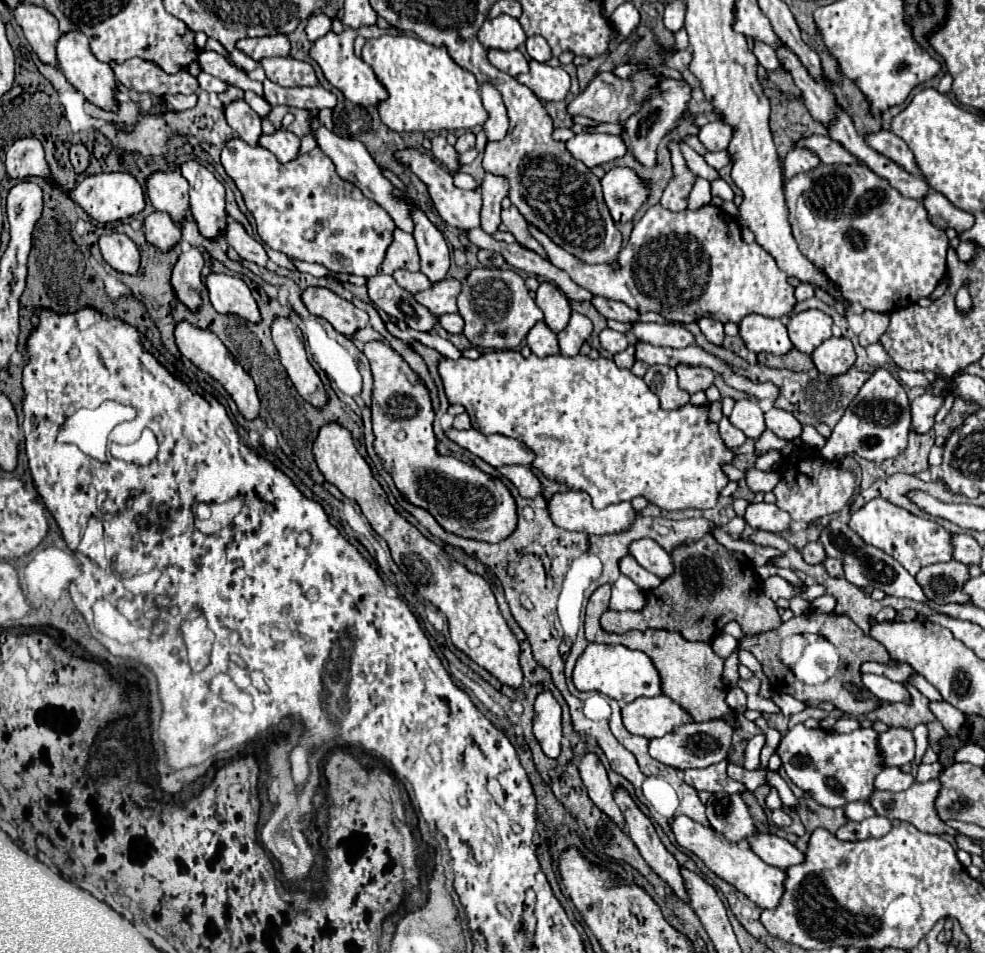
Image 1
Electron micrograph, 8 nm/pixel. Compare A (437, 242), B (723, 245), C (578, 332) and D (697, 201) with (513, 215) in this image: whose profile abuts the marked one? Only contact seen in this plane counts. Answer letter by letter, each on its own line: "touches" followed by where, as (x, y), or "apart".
A: apart
B: touches (535, 239)
C: apart
D: apart

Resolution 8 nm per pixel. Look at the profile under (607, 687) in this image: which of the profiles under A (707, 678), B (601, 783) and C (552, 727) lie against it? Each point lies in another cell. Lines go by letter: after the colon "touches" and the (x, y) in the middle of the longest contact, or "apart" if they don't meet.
A: touches (639, 651)
B: apart
C: apart

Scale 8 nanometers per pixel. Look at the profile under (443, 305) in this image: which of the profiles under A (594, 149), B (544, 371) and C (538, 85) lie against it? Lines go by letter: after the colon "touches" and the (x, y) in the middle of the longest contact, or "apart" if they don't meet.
A: apart
B: apart
C: apart

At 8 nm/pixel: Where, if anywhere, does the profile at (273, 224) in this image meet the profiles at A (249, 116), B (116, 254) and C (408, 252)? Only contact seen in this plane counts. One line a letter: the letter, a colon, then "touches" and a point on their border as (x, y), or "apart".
A: touches (245, 140)
B: apart
C: touches (386, 249)

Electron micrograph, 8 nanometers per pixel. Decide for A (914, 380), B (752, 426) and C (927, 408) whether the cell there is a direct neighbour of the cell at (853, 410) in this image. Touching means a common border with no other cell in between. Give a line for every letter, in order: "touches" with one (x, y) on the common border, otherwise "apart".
A: touches (900, 381)
B: apart
C: touches (910, 416)

